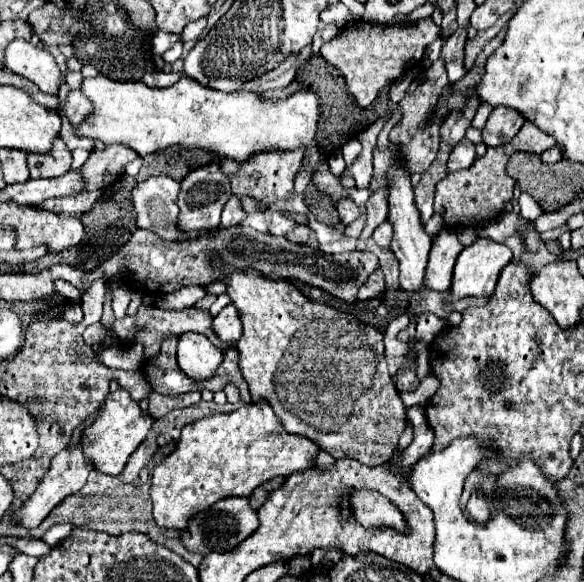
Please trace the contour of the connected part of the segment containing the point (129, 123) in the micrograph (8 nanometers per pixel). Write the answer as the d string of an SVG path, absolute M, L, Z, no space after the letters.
M95 76L83 80L81 92L93 104L93 112L87 114L83 122L79 122L77 126L71 126L73 134L77 138L99 140L105 146L123 144L127 148L133 148L139 156L165 150L171 146L181 146L181 148L203 148L215 152L217 158L233 158L243 162L261 150L287 150L287 148L311 146L319 122L319 100L311 90L299 90L285 100L271 102L271 100L263 100L263 96L253 92L225 94L219 90L211 90L191 78L181 78L173 86L157 90L141 82L115 82L109 80L107 76Z

